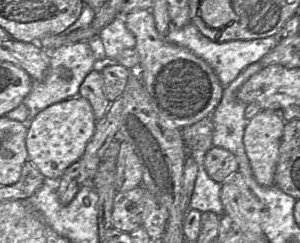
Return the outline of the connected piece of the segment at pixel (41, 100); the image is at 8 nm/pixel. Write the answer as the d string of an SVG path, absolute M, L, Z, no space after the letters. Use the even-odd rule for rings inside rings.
M89 41L62 45L49 51L50 64L42 81L32 82L32 87L23 103L28 109L28 120L40 111L60 101L79 95L79 88L86 76L97 66L97 53Z

